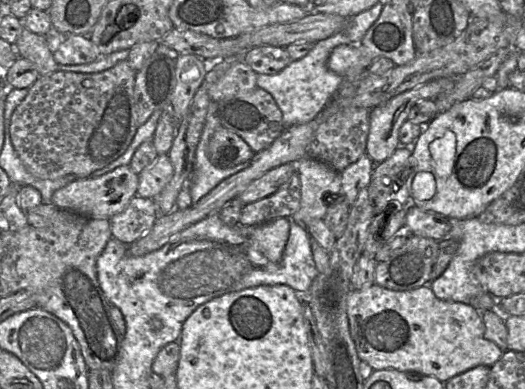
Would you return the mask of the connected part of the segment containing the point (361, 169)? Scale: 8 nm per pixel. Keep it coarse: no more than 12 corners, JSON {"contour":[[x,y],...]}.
{"contour":[[364,153],[340,172],[350,207],[371,179],[375,163]]}

